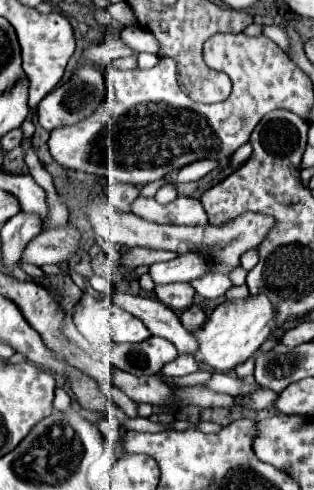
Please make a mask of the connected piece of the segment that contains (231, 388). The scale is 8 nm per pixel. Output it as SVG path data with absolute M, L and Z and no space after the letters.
M212 372L210 380L204 384L204 388L212 390L212 392L224 392L224 394L230 394L230 396L236 396L236 394L246 394L246 392L252 392L256 388L260 388L258 384L242 384L238 378L230 376L230 374L224 374L224 372Z

